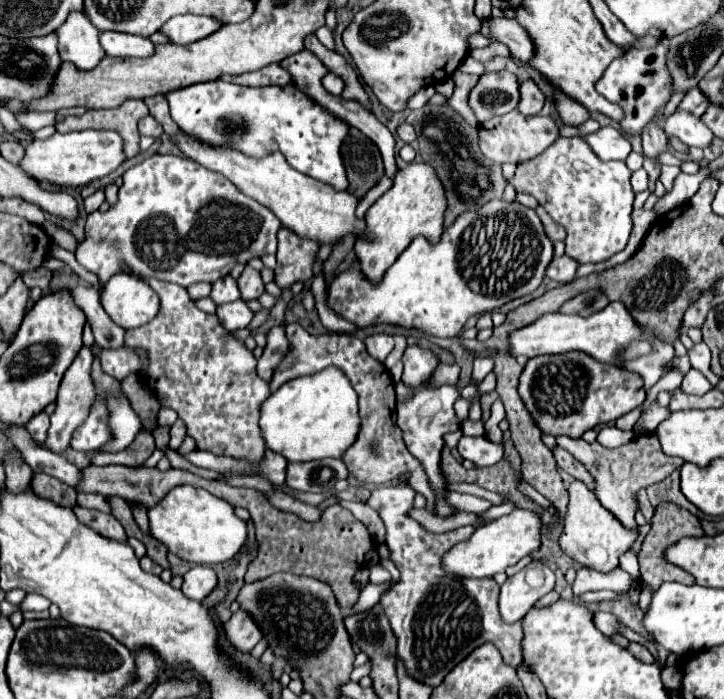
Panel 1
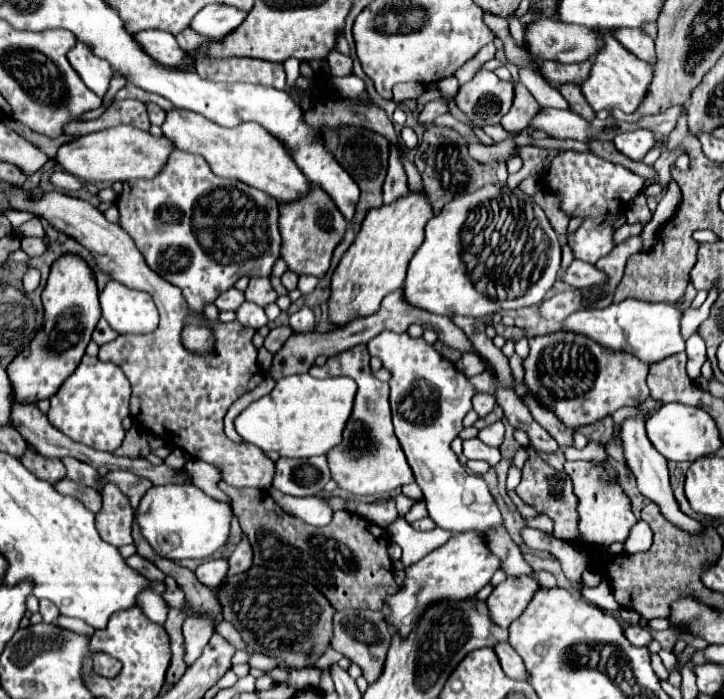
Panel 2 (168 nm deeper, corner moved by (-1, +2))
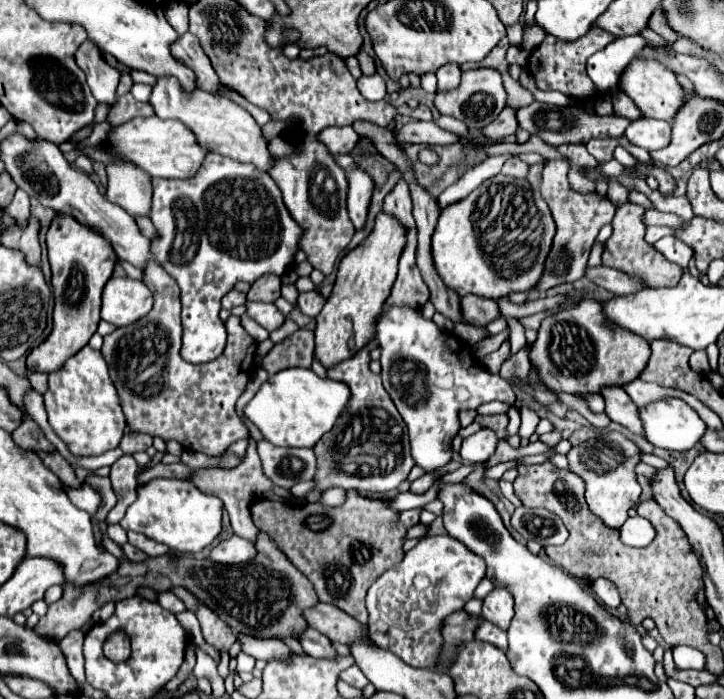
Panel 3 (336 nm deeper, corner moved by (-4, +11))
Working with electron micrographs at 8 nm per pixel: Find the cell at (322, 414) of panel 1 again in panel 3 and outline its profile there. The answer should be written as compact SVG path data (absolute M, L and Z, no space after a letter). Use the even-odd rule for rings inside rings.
M284 369L260 387L246 405L244 415L260 429L266 441L284 447L314 447L328 433L350 399L350 389L342 381L322 379L312 369Z

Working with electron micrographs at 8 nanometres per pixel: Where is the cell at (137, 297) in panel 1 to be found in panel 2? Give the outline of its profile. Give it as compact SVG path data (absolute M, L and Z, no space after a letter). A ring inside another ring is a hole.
M111 280L99 294L103 318L117 334L141 334L157 326L157 308L147 292Z

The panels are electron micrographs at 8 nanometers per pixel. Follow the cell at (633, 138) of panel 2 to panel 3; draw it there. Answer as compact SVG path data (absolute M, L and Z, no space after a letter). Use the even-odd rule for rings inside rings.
M638 119L630 123L624 137L636 147L656 151L670 143L670 125L660 119Z

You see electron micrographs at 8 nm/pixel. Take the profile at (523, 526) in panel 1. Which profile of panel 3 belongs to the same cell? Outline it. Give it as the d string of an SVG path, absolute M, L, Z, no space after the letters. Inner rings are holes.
M428 535L420 539L418 545L410 549L396 567L380 575L368 589L366 607L370 613L368 617L370 641L382 649L392 651L396 657L400 657L412 667L432 667L442 647L442 635L440 635L442 619L462 609L464 603L474 597L474 589L484 579L484 575L486 575L484 559L476 557L476 553L470 553L470 549L462 541L456 541L450 535Z

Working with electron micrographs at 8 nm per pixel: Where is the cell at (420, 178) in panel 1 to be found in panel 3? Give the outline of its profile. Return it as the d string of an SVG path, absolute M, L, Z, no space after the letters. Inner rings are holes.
M380 211L376 215L372 233L352 251L348 251L336 273L334 289L316 317L316 359L322 361L322 365L328 369L336 365L338 361L344 361L352 357L356 351L360 351L376 333L374 319L382 311L382 305L386 297L390 295L390 289L396 281L398 273L398 261L400 253L404 251L404 229L388 217L388 213Z

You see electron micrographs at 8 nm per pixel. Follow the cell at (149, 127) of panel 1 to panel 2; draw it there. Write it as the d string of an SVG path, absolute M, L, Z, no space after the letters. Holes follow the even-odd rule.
M145 104L147 106L147 112L149 112L149 118L151 118L151 124L155 126L161 126L163 120L165 120L165 110L161 110L157 104Z

